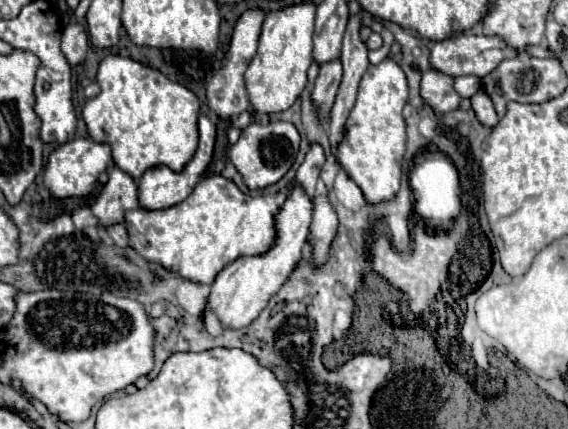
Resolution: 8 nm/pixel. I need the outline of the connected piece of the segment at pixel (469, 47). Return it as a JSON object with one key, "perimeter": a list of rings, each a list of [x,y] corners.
{"perimeter":[[[460,33],[458,37],[450,37],[446,41],[434,43],[432,53],[430,53],[430,63],[434,69],[448,73],[452,77],[460,77],[460,75],[476,75],[480,79],[484,79],[486,75],[490,75],[500,61],[508,59],[508,57],[516,57],[518,51],[514,51],[512,47],[508,47],[502,39],[498,37],[486,37],[486,35],[474,35],[474,33]]]}

